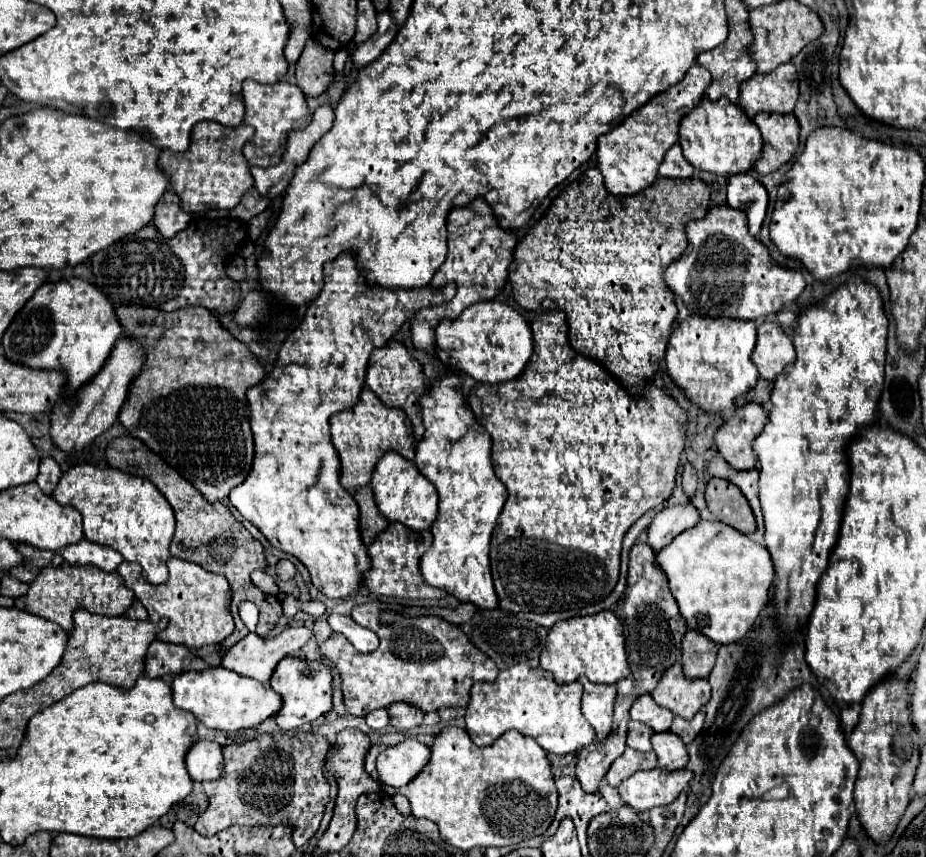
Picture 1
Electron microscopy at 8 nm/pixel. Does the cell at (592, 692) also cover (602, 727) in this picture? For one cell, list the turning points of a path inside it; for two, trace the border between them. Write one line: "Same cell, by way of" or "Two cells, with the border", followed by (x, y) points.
Same cell, by way of (597, 711)

